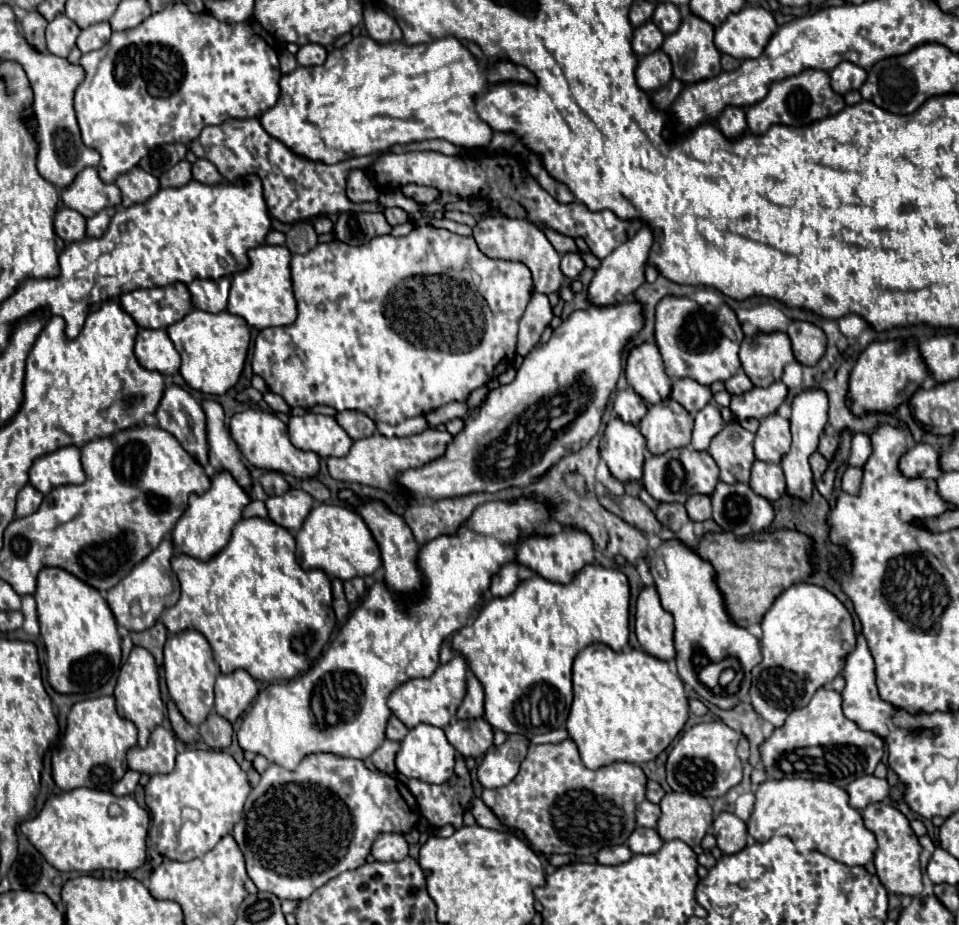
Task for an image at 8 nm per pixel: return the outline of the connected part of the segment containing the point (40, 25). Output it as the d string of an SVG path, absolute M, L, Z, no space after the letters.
M28 11L20 19L20 27L22 27L24 39L28 41L28 45L32 45L40 53L46 53L46 39L44 39L46 25L48 25L46 19L40 17L40 13L36 13L36 11Z

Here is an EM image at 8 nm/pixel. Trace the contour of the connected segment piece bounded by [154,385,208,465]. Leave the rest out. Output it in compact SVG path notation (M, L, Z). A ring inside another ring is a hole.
M168 385L154 413L158 425L170 431L202 465L208 465L206 417L200 403L178 385Z

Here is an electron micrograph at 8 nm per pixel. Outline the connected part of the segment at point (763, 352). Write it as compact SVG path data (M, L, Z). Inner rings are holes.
M786 333L744 337L740 345L740 363L756 387L768 387L782 377L784 365L794 359Z

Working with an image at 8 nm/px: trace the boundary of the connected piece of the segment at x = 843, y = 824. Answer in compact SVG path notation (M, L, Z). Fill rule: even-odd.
M784 779L784 781L764 781L756 791L756 805L746 823L748 833L764 843L774 835L784 835L794 841L798 851L818 851L844 865L864 867L874 859L876 839L864 827L862 815L850 807L848 793L826 781L804 781L804 779Z

